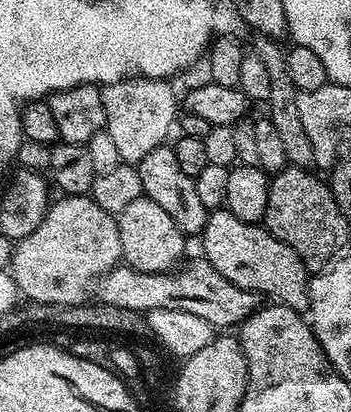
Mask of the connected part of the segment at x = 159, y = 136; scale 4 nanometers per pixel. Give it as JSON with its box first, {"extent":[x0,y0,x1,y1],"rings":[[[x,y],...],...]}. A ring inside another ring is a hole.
{"extent":[101,76,178,164],"rings":[[[129,76],[120,82],[109,82],[101,89],[102,108],[106,108],[104,124],[118,148],[121,163],[139,164],[154,152],[154,148],[169,141],[168,133],[174,130],[178,118],[178,94],[176,98],[168,85],[167,81],[159,78]]]}

